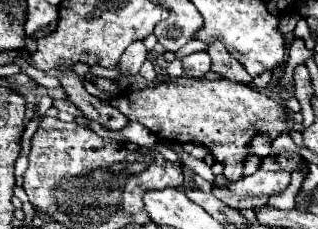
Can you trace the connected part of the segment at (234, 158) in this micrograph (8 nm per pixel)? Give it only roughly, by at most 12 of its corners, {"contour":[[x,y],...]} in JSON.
{"contour":[[179,76],[109,104],[243,176],[247,144],[289,128],[283,104]]}

